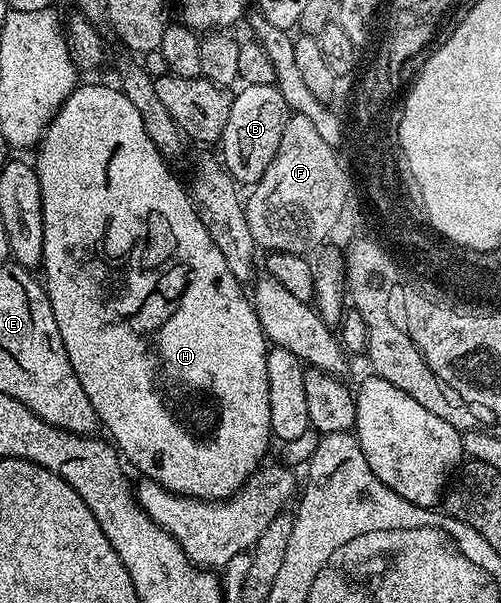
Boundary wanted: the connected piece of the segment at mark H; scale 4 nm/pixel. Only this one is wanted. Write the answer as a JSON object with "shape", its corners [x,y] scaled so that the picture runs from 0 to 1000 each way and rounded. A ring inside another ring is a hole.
{"shape":[[[166,138],[152,143],[94,204],[90,222],[74,240],[76,252],[78,260],[66,265],[66,277],[82,315],[84,463],[106,507],[106,527],[114,534],[122,567],[130,567],[130,587],[138,587],[138,600],[154,620],[154,633],[162,633],[162,647],[170,647],[170,653],[178,653],[178,667],[186,667],[200,705],[208,711],[214,708],[212,721],[250,758],[251,768],[269,769],[271,779],[285,783],[277,786],[291,794],[313,798],[355,823],[385,823],[391,829],[453,828],[495,793],[511,788],[509,774],[523,766],[533,741],[545,736],[533,625],[537,566],[525,556],[507,502],[495,486],[493,491],[485,486],[491,484],[487,473],[465,461],[441,415],[433,415],[433,401],[417,395],[417,381],[409,381],[367,300],[363,305],[341,287],[343,274],[327,265],[313,242],[305,242],[305,229],[289,222],[273,176],[265,176],[265,169],[257,169],[253,158],[236,144]]]}

